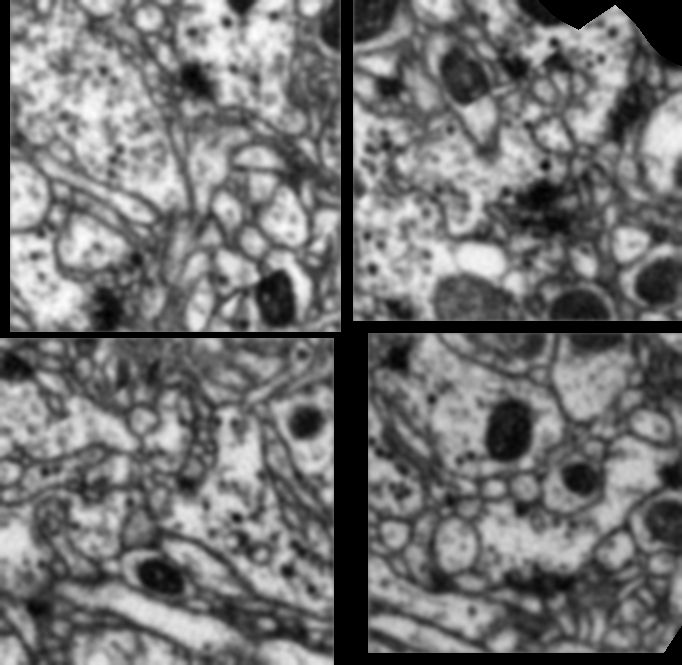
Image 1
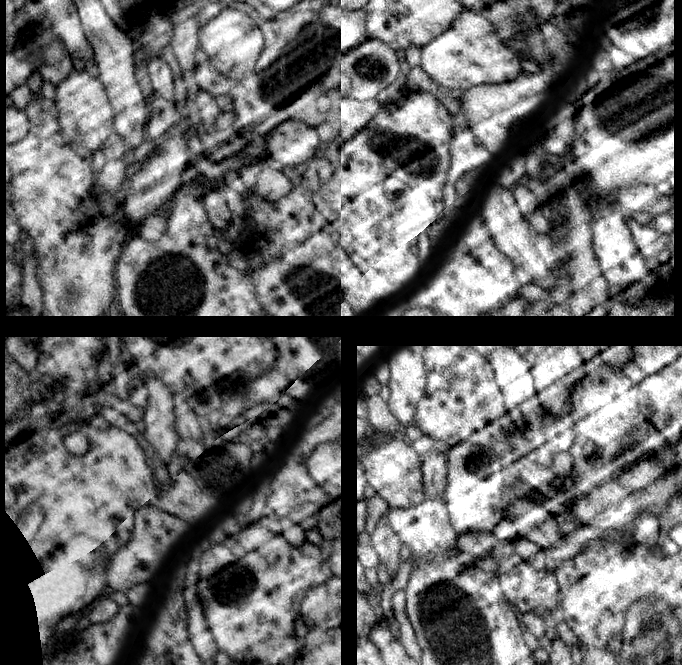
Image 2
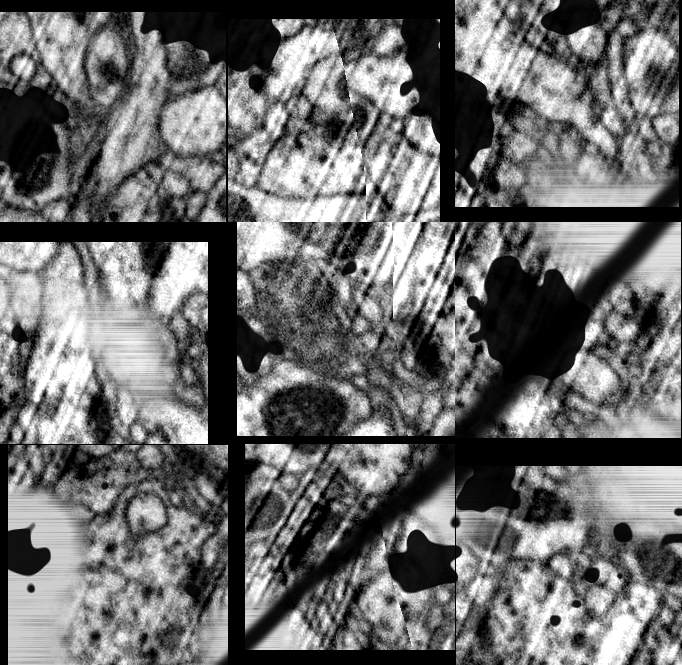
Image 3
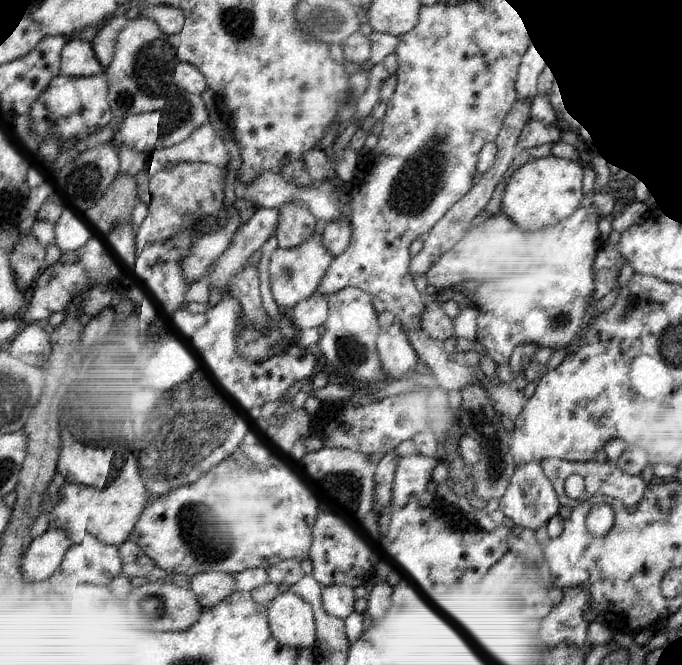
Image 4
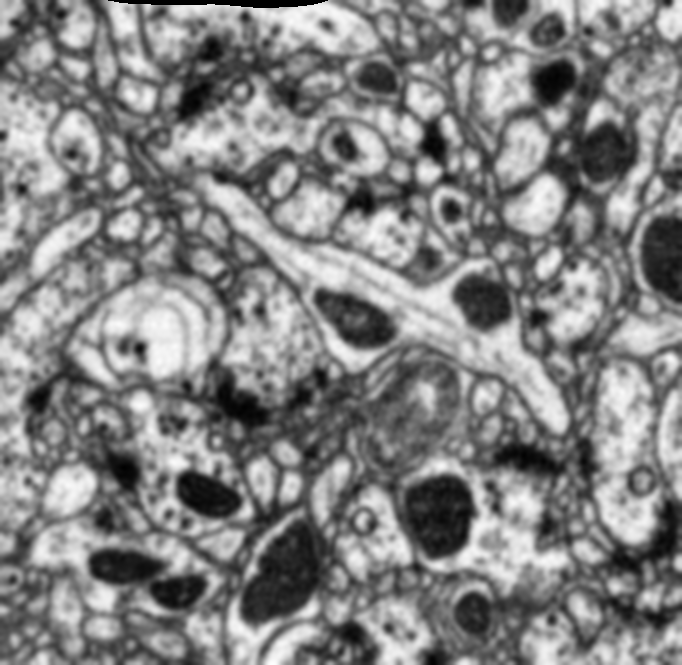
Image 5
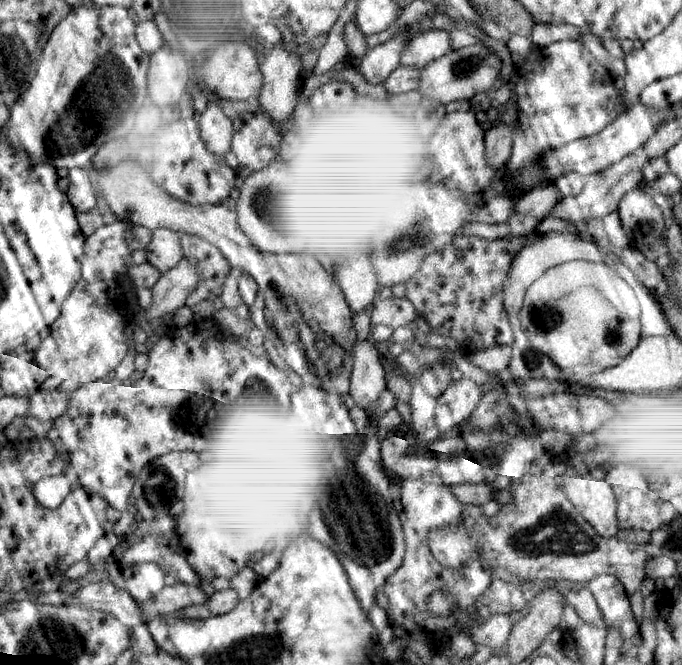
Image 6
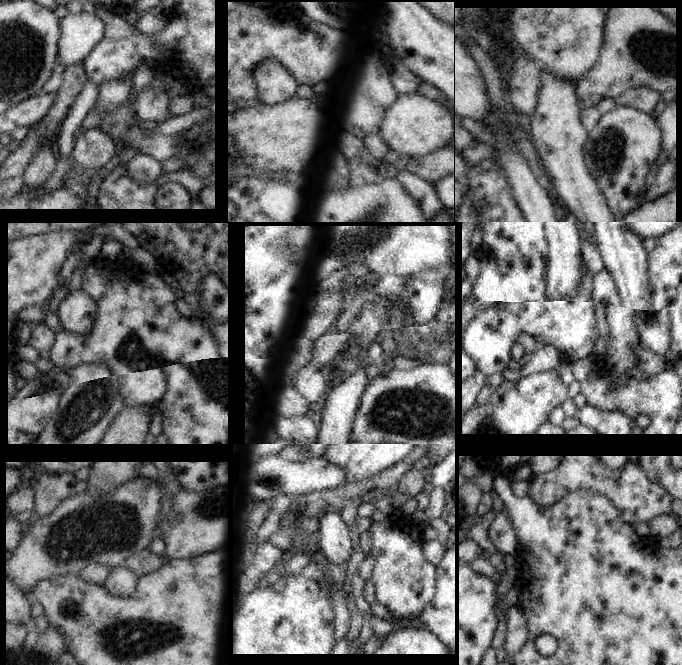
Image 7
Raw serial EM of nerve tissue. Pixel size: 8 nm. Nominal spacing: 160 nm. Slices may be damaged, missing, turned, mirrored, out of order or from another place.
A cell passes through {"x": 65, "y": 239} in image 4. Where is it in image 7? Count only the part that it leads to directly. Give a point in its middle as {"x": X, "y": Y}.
{"x": 78, "y": 309}

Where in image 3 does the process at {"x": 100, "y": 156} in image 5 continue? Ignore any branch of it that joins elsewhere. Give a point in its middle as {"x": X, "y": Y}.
{"x": 659, "y": 81}

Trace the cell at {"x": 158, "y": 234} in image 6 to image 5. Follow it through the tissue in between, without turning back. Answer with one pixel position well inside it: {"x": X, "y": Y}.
{"x": 569, "y": 307}

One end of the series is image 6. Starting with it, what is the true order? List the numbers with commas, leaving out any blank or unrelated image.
6, 5, 3, 7, 1, 4, 2

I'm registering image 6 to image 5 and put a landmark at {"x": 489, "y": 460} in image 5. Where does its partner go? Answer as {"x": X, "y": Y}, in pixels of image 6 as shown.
{"x": 228, "y": 343}

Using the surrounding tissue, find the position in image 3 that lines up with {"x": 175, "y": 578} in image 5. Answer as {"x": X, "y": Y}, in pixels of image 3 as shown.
{"x": 506, "y": 514}

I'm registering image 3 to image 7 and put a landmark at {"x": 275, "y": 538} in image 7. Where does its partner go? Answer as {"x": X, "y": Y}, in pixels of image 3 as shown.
{"x": 401, "y": 538}

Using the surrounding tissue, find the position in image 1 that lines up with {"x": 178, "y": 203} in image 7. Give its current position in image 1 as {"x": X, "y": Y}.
{"x": 550, "y": 275}

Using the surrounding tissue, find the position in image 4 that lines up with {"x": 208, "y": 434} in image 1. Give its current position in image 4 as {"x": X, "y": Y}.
{"x": 434, "y": 477}

